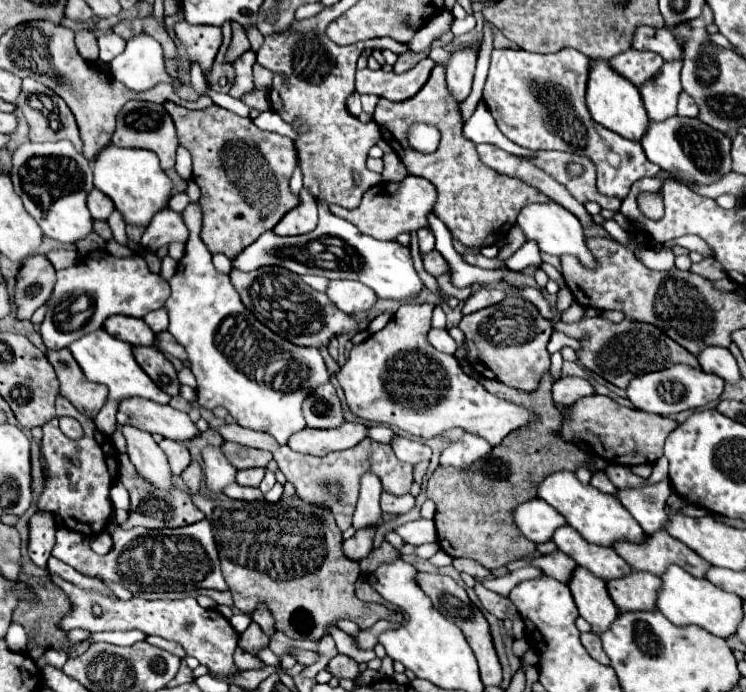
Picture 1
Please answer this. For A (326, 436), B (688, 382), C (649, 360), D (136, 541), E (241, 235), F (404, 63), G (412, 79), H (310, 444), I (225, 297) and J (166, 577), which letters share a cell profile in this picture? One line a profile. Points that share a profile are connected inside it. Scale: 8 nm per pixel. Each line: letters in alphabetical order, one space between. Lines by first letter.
A H
B
C
D J
E
F
G
I

